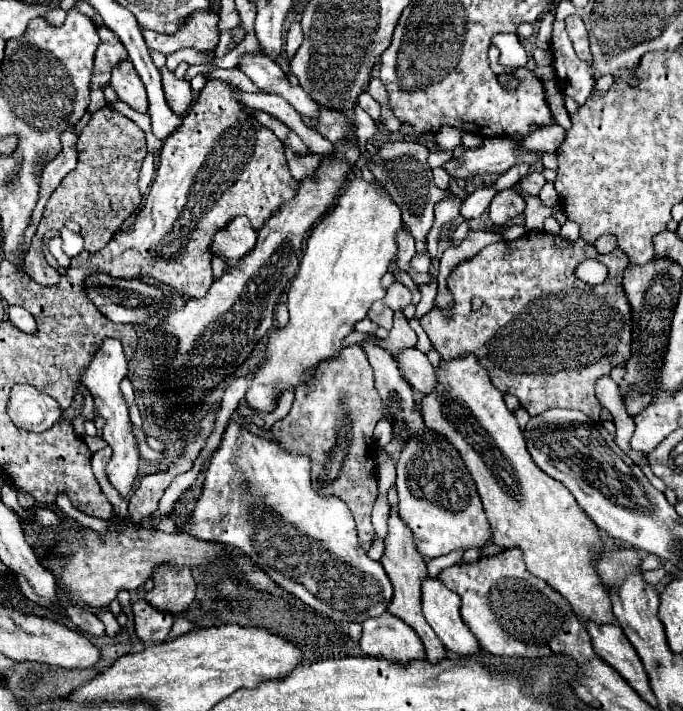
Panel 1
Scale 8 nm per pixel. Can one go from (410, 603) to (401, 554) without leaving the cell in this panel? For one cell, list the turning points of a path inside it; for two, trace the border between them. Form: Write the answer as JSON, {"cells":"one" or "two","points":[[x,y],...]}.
{"cells":"one","points":[[412,586]]}

